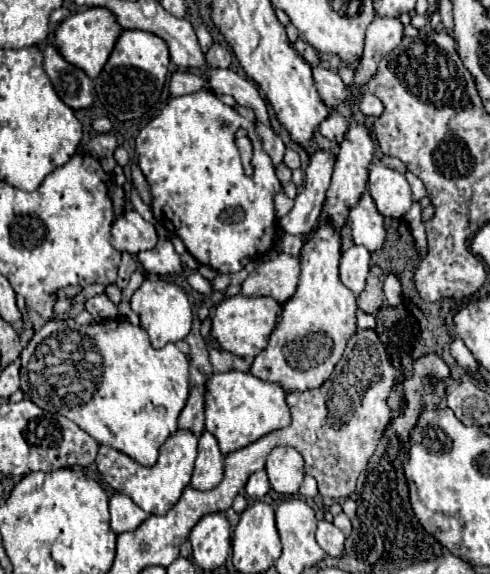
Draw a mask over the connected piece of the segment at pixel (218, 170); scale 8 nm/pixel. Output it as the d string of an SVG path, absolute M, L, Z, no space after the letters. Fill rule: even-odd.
M200 90L196 94L172 98L166 108L150 120L136 138L136 152L140 170L146 176L152 194L152 212L158 224L162 224L168 232L182 238L188 252L200 262L216 272L234 274L240 272L248 262L262 258L276 242L276 214L272 198L278 190L282 190L276 170L264 154L254 124L242 118L234 108L222 104L214 92ZM244 128L252 142L252 166L254 176L246 176L240 160L240 152L236 146L236 132Z

